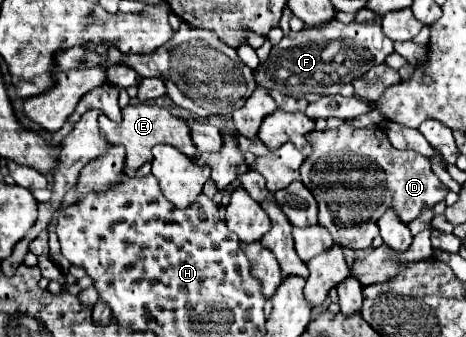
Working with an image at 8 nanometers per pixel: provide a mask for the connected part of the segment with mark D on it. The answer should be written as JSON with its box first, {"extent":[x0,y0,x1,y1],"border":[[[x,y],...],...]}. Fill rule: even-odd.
{"extent":[301,125,450,247],"border":[[[341,125],[337,129],[313,131],[307,135],[307,141],[313,153],[301,165],[301,181],[319,203],[319,225],[327,227],[341,247],[371,247],[371,241],[377,237],[375,223],[387,209],[395,209],[399,219],[409,225],[425,207],[445,201],[450,191],[433,173],[427,157],[415,151],[397,151],[379,127],[353,129]]]}

